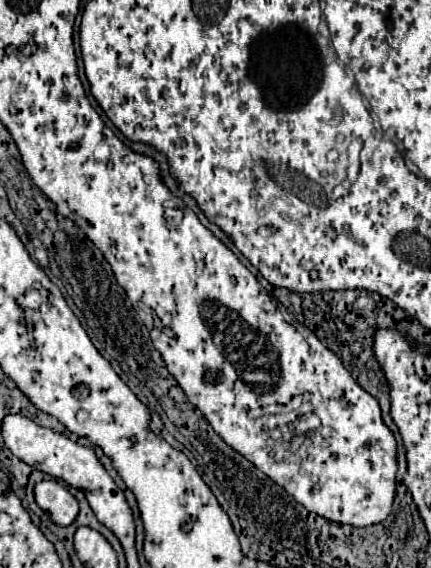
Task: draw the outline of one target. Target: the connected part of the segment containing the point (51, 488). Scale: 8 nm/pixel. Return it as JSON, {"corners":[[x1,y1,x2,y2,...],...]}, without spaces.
{"corners":[[54,479,40,481,34,487,34,495,36,495,36,503,50,515,50,519,56,525,66,527,76,521,80,509,76,497]]}

